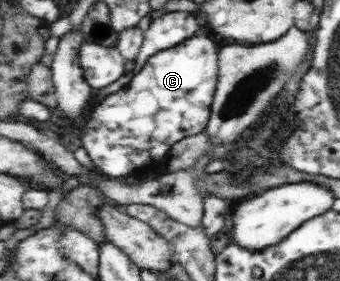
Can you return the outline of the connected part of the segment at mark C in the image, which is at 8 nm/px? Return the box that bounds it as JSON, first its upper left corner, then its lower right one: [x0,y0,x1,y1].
[76,35,219,178]

